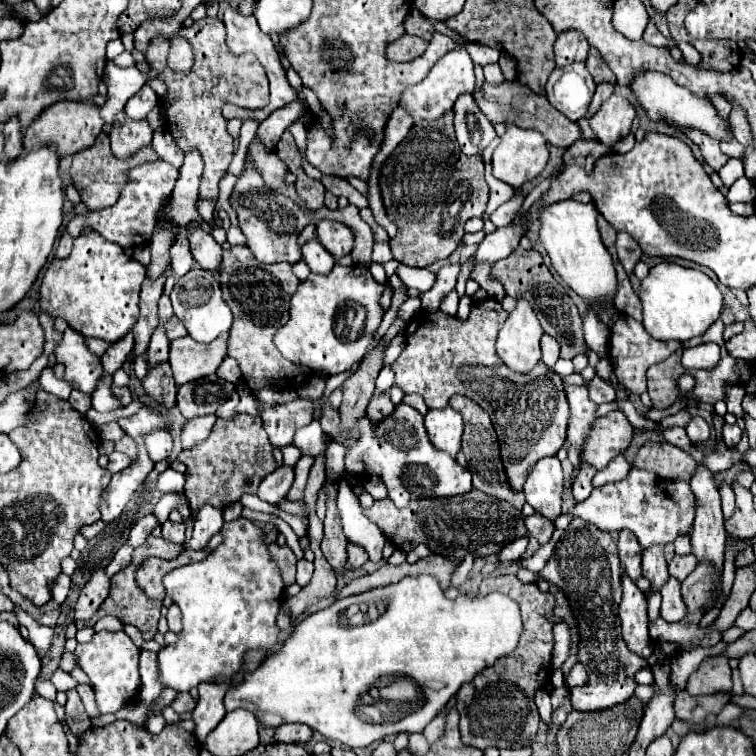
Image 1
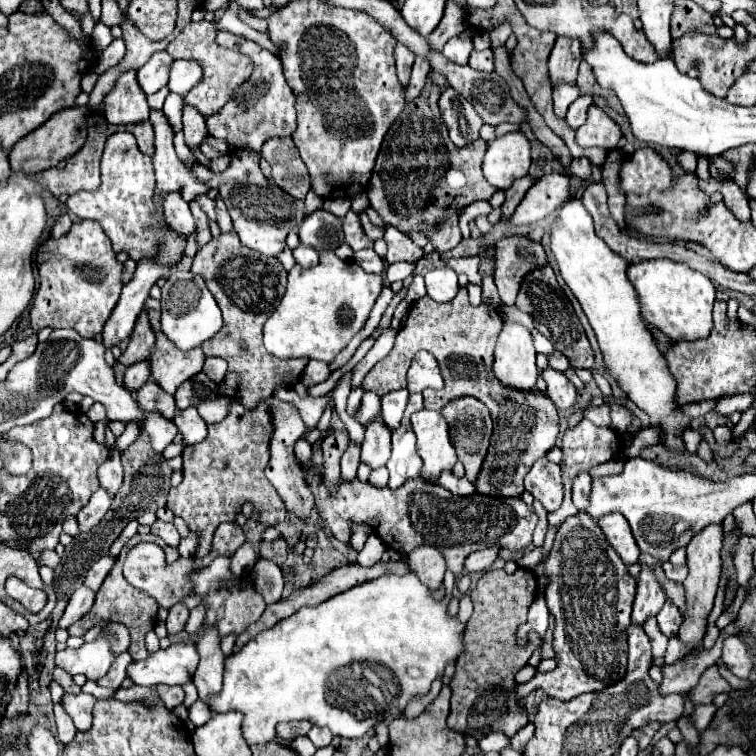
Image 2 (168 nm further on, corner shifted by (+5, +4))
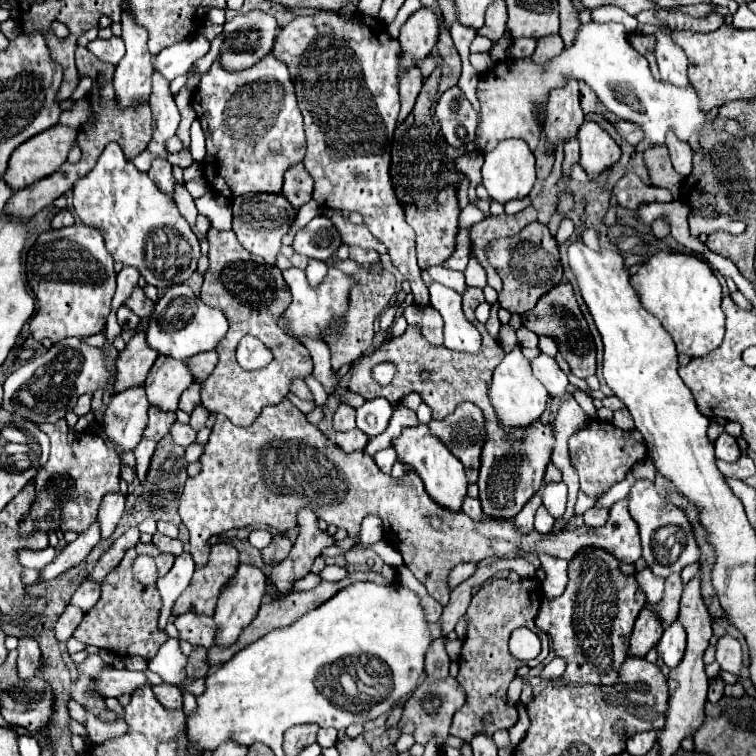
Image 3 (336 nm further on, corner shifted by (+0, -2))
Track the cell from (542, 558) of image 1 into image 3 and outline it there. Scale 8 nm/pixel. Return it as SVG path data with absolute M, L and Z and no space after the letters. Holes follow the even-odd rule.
M594 420L584 430L574 432L568 440L568 448L570 448L570 462L580 476L580 490L592 498L606 492L612 484L624 480L626 472L646 456L646 446L638 430L624 432L612 426L610 422L602 420Z

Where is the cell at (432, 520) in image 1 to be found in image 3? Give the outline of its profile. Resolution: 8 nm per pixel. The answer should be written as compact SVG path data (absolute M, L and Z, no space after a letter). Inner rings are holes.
M282 400L276 406L266 406L262 414L246 428L234 426L228 418L222 418L216 414L216 422L210 434L210 440L204 448L204 454L200 456L200 472L194 478L188 478L184 484L184 492L180 496L180 518L186 524L190 532L190 554L194 558L196 568L204 568L208 564L210 556L210 536L216 536L220 532L242 528L242 526L270 526L278 532L286 532L296 526L296 512L298 506L310 506L314 514L324 520L326 524L334 524L342 530L348 530L352 540L356 540L360 532L360 522L368 514L376 514L384 522L384 536L386 542L390 542L404 558L404 564L412 570L418 582L422 582L428 590L428 594L438 600L442 606L448 604L452 588L448 586L448 574L454 566L462 562L480 562L484 558L496 556L506 558L512 552L518 554L550 554L554 558L570 560L582 546L598 546L614 554L620 562L634 564L640 556L640 536L638 526L630 518L630 512L626 510L626 500L620 500L610 506L608 522L600 528L574 528L574 530L558 530L550 532L548 536L540 534L538 530L532 530L530 534L520 534L512 520L498 520L498 518L484 518L480 522L474 522L464 512L452 512L440 504L436 504L424 490L422 480L416 472L406 472L402 478L394 480L388 474L382 474L372 458L366 458L364 450L344 454L336 444L326 440L326 436L312 426L306 416L290 402Z

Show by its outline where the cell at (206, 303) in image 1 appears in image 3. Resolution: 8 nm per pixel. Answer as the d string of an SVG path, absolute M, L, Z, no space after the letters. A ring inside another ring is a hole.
M176 284L166 290L154 308L154 318L148 320L146 338L150 348L160 354L168 354L178 360L188 360L194 354L214 350L228 332L226 316L208 304L204 304L188 284Z

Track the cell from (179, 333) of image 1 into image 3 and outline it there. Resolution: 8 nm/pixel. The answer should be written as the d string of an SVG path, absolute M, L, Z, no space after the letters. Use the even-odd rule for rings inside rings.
M138 286L134 288L132 296L126 300L126 306L130 306L132 312L134 312L136 316L140 316L140 318L150 318L152 312L154 312L154 302L152 302L150 298L146 298L144 290L138 288Z

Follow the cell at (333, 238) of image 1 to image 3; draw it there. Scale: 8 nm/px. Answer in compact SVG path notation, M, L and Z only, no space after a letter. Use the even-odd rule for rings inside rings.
M324 214L316 216L310 224L298 230L292 242L294 252L316 258L316 260L332 258L340 246L342 246L342 238L336 226Z

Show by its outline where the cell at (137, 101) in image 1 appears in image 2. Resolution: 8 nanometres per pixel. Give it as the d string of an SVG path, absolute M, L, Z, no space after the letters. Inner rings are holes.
M161 50L161 52L155 52L145 66L139 68L137 72L137 78L139 78L139 86L143 88L143 92L149 96L153 92L157 92L159 88L163 88L169 80L169 70L171 70L171 64L173 64L173 58Z

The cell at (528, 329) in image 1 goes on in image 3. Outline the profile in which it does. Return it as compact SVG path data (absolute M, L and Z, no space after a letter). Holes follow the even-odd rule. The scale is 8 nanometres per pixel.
M514 346L504 360L496 366L494 374L492 374L492 386L490 386L490 400L494 404L494 410L498 414L498 420L504 426L528 426L530 422L538 420L540 414L546 408L546 398L548 392L542 386L542 382L538 378L534 378L532 374L532 366L530 360L522 354L522 346Z

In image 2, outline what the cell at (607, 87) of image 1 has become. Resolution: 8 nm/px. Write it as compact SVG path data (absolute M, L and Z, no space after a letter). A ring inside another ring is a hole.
M579 96L579 100L575 100L569 106L567 116L565 116L565 122L569 124L569 128L577 130L581 124L585 124L585 120L587 120L587 108L591 106L591 100L593 100L593 96Z

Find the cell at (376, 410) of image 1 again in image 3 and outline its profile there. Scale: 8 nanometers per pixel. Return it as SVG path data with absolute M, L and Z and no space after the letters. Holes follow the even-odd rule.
M386 448L386 450L380 450L378 454L374 454L374 462L378 464L378 468L386 474L390 474L394 462L396 462L396 450L394 448Z

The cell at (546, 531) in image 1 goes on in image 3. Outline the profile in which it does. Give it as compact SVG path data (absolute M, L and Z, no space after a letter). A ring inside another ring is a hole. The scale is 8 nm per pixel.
M540 506L538 508L538 512L536 512L536 520L534 520L534 528L538 528L542 534L548 534L550 530L552 530L552 526L554 526L554 518L546 512L546 508L544 506Z

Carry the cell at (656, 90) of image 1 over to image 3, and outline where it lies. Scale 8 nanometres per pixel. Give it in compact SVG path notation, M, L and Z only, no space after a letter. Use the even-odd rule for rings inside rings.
M588 22L582 24L574 44L570 48L564 48L564 52L558 58L550 60L550 64L534 66L530 58L516 60L516 64L500 62L488 74L484 74L484 78L480 78L480 150L490 152L500 140L506 138L522 138L526 140L530 150L534 150L540 138L540 124L538 118L534 118L534 108L540 110L540 106L548 102L548 92L552 88L564 86L566 76L584 80L598 94L602 104L610 104L610 112L614 112L618 118L632 120L642 128L644 138L638 144L640 152L666 144L668 130L672 130L682 142L688 142L692 134L704 138L710 132L726 132L736 140L744 140L748 134L746 126L734 118L708 118L708 112L700 110L700 98L694 86L680 88L670 82L656 80L648 68L646 58L640 56L626 40L626 30L622 24Z

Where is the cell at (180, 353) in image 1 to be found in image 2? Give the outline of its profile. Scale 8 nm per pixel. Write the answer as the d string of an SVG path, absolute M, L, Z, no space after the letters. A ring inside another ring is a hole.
M159 332L155 348L149 358L151 380L159 384L167 394L175 394L181 382L201 372L203 362L205 362L205 354L201 348L183 352L173 342L169 342L165 334Z

